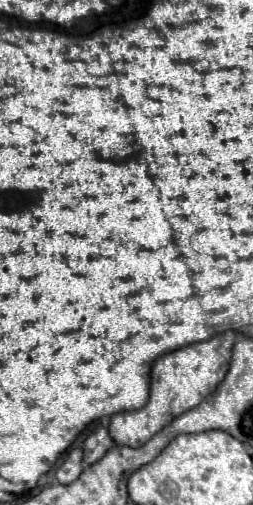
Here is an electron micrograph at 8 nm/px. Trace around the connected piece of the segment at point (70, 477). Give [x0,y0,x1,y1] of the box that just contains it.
[56,448,82,484]

